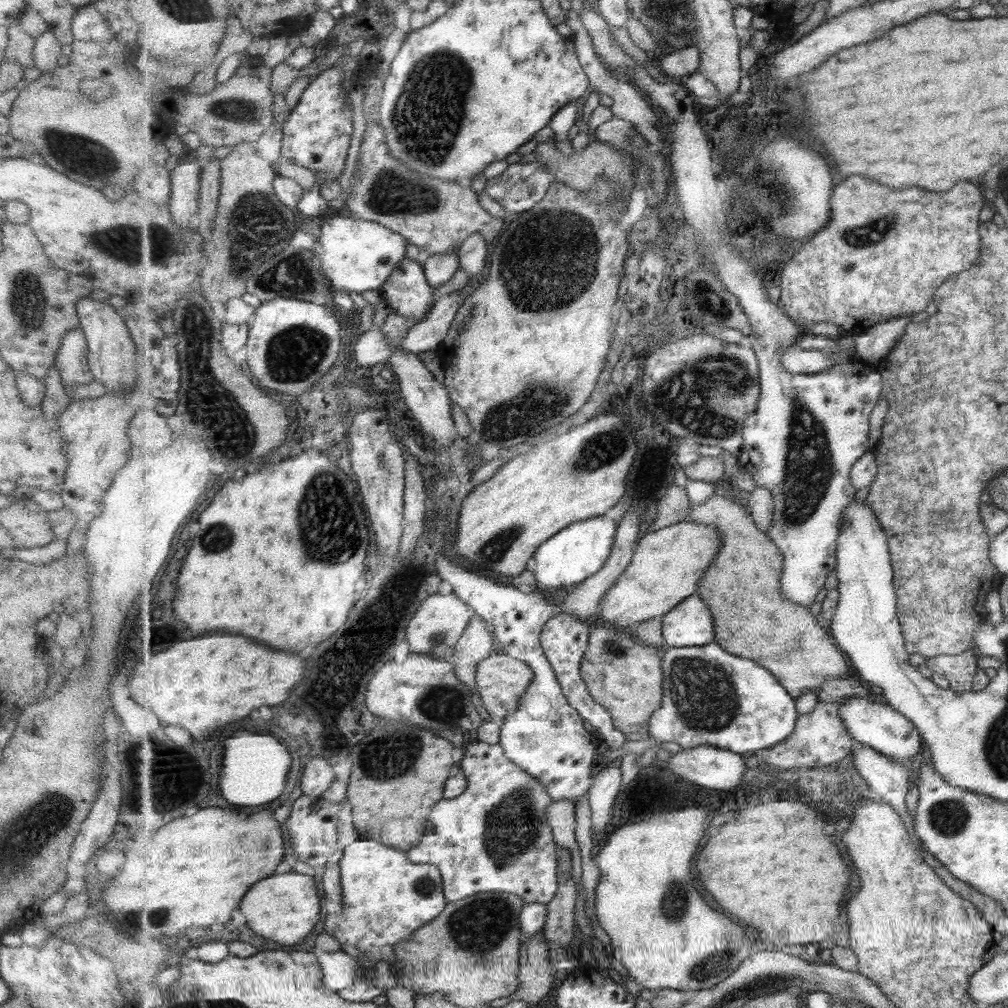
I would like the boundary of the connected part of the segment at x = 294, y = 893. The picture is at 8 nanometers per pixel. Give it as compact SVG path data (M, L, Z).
M295 871L287 874L275 874L261 884L255 884L251 892L245 896L241 910L245 912L249 926L265 936L265 940L272 940L285 946L299 944L311 935L321 922L321 895L315 878Z

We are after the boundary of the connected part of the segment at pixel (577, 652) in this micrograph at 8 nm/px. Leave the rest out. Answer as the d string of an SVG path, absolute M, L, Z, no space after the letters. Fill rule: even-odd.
M559 613L545 625L541 640L545 649L545 656L548 656L549 662L555 669L569 704L572 704L573 708L581 713L581 716L589 722L591 727L595 727L598 735L609 748L619 750L623 747L623 744L627 743L627 738L625 738L624 732L616 728L612 713L601 706L589 692L588 684L581 672L582 662L589 648L591 633L591 626L587 622L571 615Z

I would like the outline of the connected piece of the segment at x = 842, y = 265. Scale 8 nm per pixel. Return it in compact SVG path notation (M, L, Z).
M849 176L845 182L841 182L835 188L833 194L833 214L827 227L820 230L814 235L810 241L806 241L799 252L794 257L782 265L777 271L779 276L779 286L782 289L781 306L784 311L797 323L802 326L806 332L813 323L829 322L843 328L847 333L856 332L861 334L879 323L885 323L898 317L913 317L919 312L925 311L930 302L934 302L934 298L941 284L945 284L945 280L951 274L959 274L963 270L972 270L980 258L980 234L977 234L977 214L983 208L983 198L979 194L979 190L967 182L957 184L955 188L949 188L949 192L945 194L931 194L925 188L905 188L905 190L893 190L889 186L879 184L877 180L869 180L865 176Z

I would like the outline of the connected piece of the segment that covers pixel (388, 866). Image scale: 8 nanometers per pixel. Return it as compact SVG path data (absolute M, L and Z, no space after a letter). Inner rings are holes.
M359 838L359 842L351 846L344 845L340 857L344 908L335 916L327 916L327 920L322 923L324 930L333 935L341 944L341 950L348 952L352 957L366 956L373 962L386 960L391 965L395 964L396 944L410 939L410 936L419 928L437 919L449 903L444 892L441 869L434 864L415 864L408 857L408 851L397 850L365 838Z

